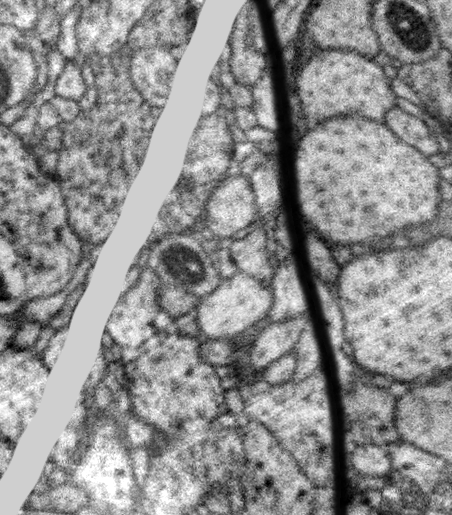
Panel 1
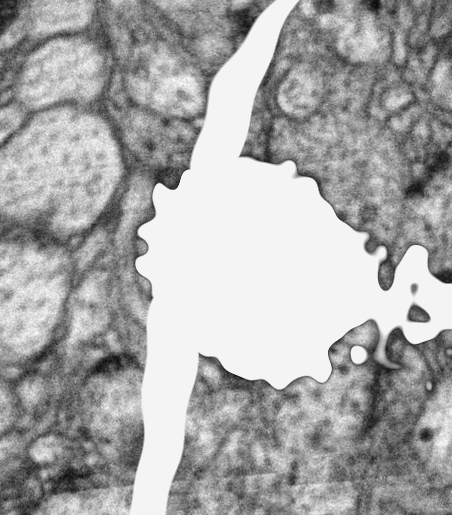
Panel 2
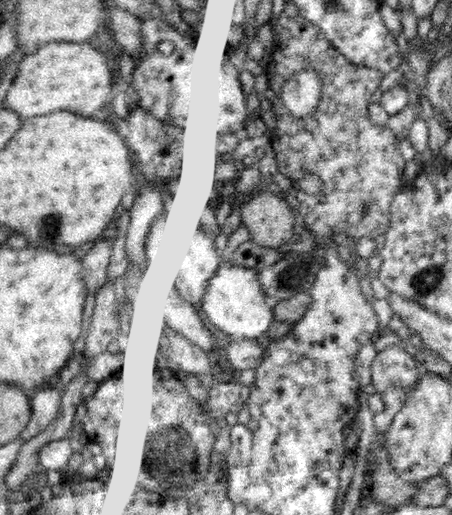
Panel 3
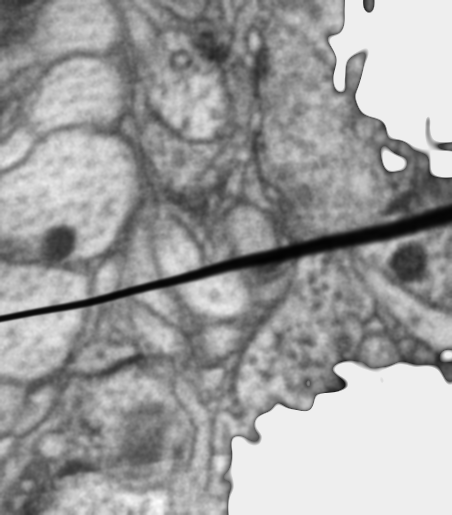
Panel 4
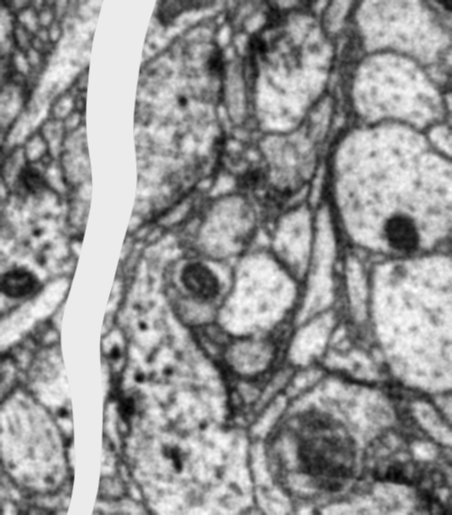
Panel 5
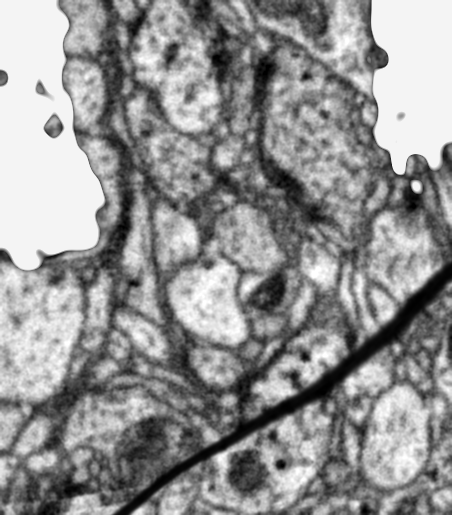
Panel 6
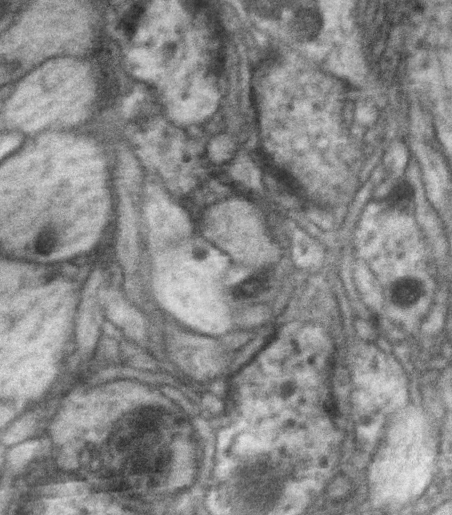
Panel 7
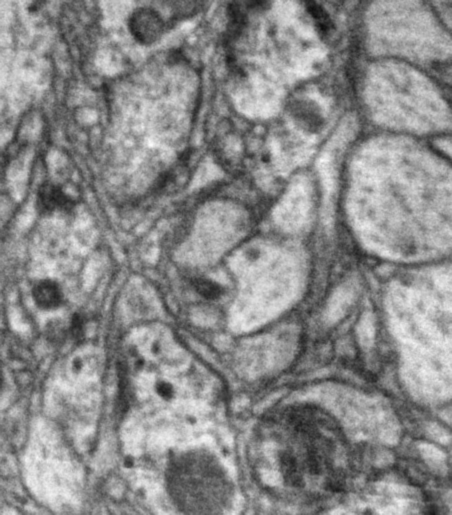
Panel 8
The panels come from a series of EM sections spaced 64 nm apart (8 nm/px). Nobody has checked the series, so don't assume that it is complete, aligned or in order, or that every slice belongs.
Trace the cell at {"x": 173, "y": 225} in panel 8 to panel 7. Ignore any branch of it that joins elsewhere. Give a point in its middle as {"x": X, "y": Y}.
{"x": 308, "y": 255}

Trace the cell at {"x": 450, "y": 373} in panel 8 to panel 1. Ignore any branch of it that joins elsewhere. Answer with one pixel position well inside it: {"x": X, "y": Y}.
{"x": 411, "y": 314}

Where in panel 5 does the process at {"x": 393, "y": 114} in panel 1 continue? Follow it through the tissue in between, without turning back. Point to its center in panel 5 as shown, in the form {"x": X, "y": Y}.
{"x": 448, "y": 144}

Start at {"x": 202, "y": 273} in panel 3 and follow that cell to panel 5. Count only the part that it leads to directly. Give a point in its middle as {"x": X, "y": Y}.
{"x": 292, "y": 239}

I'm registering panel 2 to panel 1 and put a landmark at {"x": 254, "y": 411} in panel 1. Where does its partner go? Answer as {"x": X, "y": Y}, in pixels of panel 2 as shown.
{"x": 239, "y": 418}

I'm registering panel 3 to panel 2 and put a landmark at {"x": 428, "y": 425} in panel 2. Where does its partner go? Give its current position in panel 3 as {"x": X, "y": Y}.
{"x": 409, "y": 416}

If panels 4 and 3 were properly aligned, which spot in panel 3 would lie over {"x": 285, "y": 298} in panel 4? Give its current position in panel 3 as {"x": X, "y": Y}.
{"x": 299, "y": 319}

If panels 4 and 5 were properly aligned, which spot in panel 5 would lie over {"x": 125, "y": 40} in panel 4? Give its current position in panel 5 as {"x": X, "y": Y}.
{"x": 344, "y": 34}

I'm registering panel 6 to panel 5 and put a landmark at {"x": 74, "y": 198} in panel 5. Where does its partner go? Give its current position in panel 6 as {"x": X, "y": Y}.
{"x": 367, "y": 209}

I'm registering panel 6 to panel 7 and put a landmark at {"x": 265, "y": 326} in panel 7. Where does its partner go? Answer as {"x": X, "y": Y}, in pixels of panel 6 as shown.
{"x": 275, "y": 339}

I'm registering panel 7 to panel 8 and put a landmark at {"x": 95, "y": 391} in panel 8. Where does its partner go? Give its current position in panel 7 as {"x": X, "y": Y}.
{"x": 356, "y": 391}

